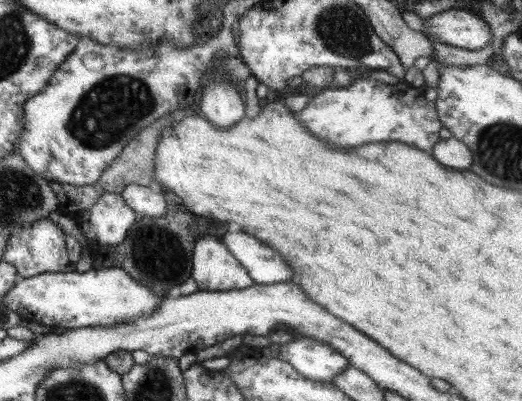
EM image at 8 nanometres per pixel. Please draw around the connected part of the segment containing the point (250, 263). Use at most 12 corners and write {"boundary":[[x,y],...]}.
{"boundary":[[246,233],[221,240],[256,284],[292,279],[284,257]]}

